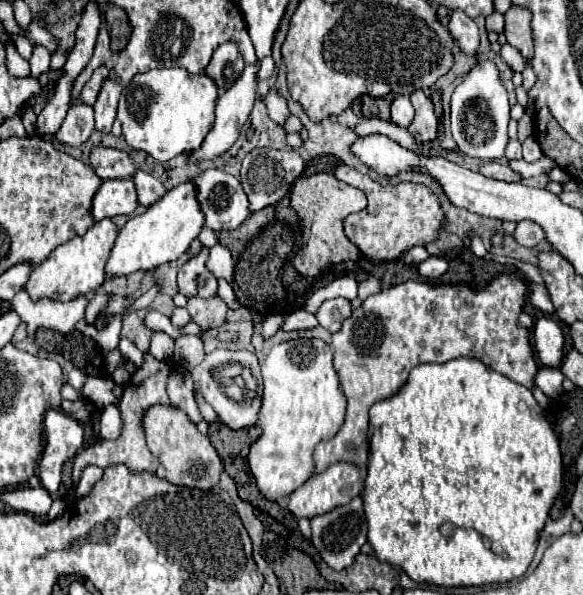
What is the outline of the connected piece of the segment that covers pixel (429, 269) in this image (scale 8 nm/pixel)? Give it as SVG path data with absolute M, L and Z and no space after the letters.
M429 257L419 265L419 275L427 281L439 279L447 271L447 261L443 257Z

